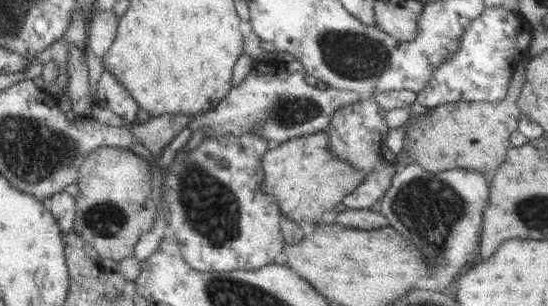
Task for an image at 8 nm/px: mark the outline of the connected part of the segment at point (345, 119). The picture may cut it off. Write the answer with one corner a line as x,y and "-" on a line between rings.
370,97
357,102
337,107
330,116
325,131
328,134
328,153
339,160
344,160
365,175
365,180
357,186
354,193
344,198
343,204
348,209
365,210
380,201
391,187
391,180
399,166
395,155
385,145
385,136
389,128
384,119
385,111

